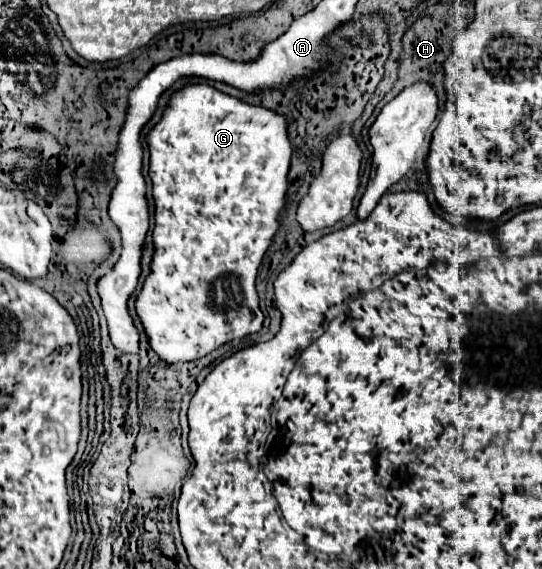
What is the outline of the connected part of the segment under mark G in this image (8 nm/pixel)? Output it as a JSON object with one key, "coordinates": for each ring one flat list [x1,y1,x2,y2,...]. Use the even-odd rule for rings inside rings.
{"coordinates":[[186,85,182,91,174,93,170,99,168,109,164,111,160,123,148,133,148,147,150,147,150,179,154,185,154,199,156,199,156,215,154,215,154,261,152,261,152,273,146,277,144,287,138,295,136,301,136,313,142,319,142,325,150,337,152,349,158,353,158,357,166,363,178,363,178,361,194,361,210,351,218,349,220,345,232,341,232,339,242,339,250,333,258,333,262,329,264,315,260,311,260,301,256,293,256,271,262,263,262,257,266,249,272,243,272,237,278,229,278,215,284,207,284,195,288,189,288,171,290,171,290,157,292,157,292,147,288,141,286,133,286,117,284,115,274,115,268,109,262,107,252,107,236,97,224,95,216,91,210,85]]}

